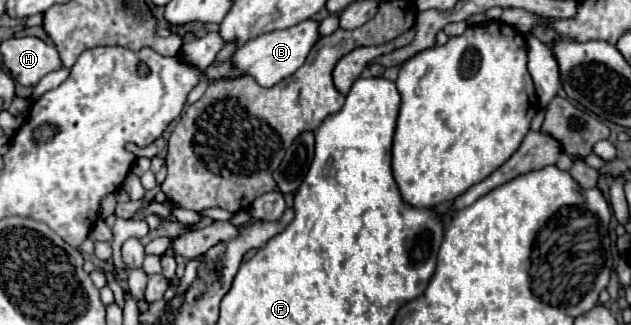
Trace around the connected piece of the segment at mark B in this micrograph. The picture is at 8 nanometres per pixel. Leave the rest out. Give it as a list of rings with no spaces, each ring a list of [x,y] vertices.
[[[304,20],[304,22],[298,22],[284,30],[274,30],[274,32],[262,34],[262,36],[246,42],[242,48],[238,48],[226,62],[222,62],[218,66],[208,66],[206,68],[208,80],[216,82],[216,80],[224,80],[224,78],[238,78],[244,74],[252,74],[260,86],[270,88],[270,86],[278,84],[280,80],[292,76],[304,64],[306,56],[310,54],[310,50],[314,48],[314,44],[320,38],[318,26],[320,26],[320,22],[316,22],[316,20]]]

